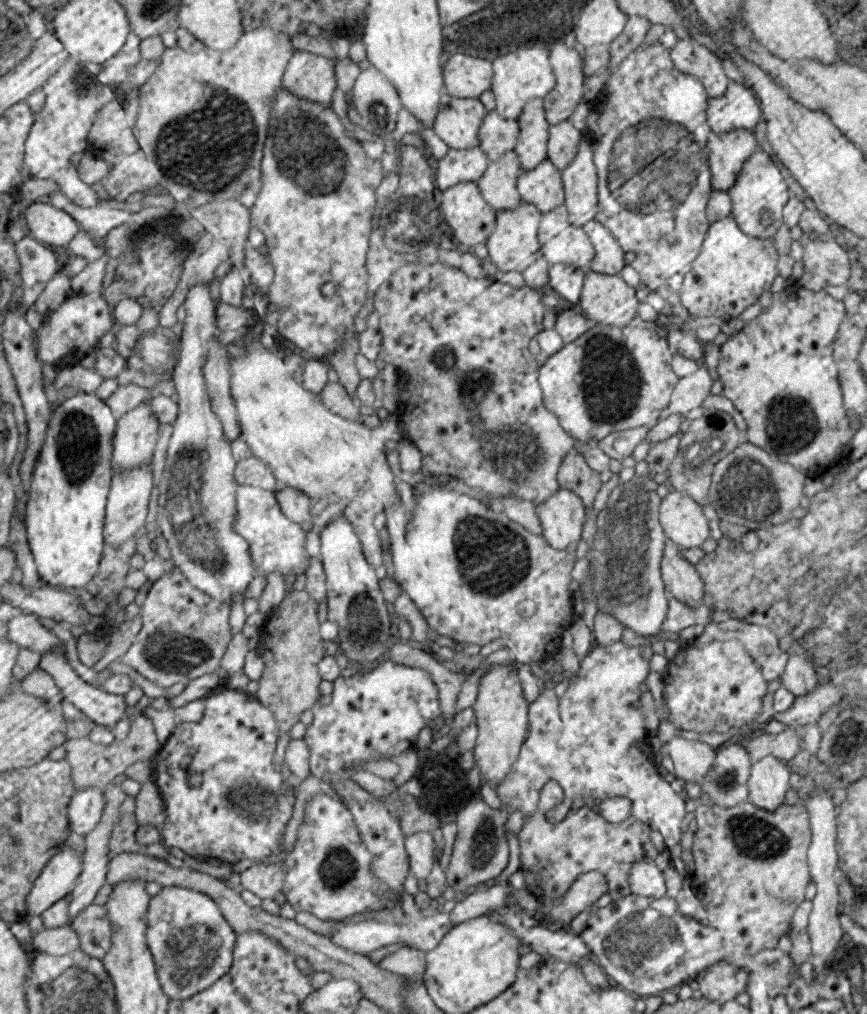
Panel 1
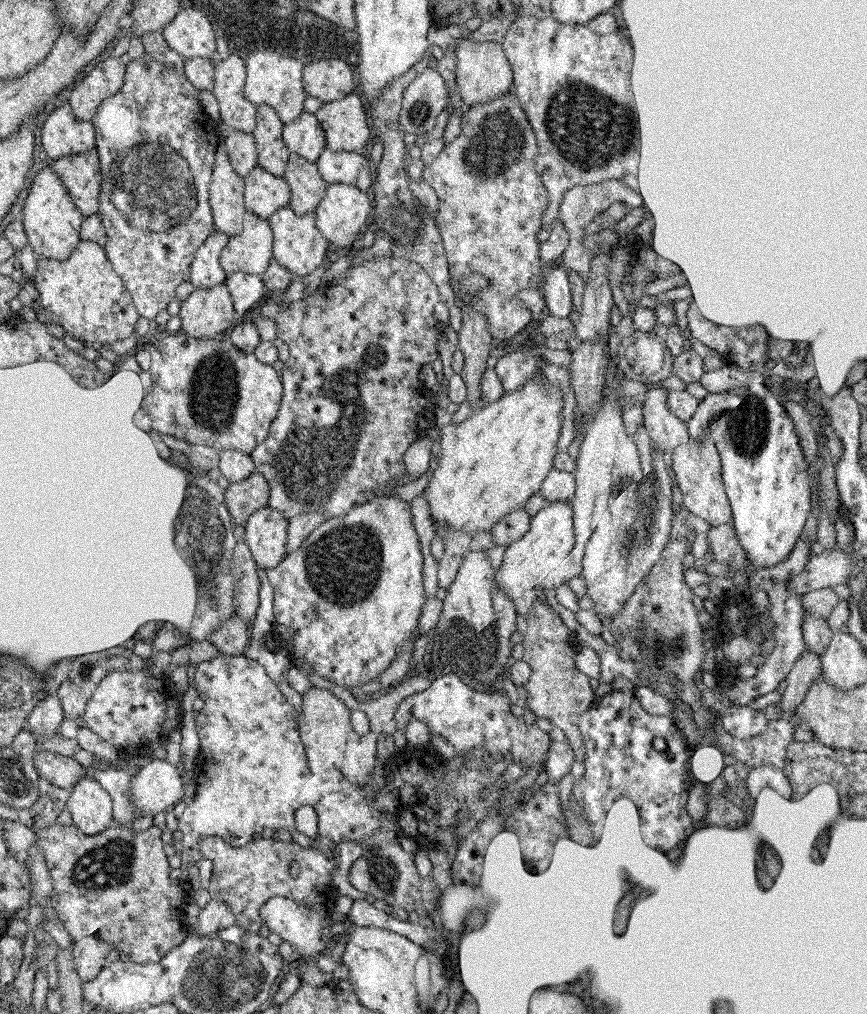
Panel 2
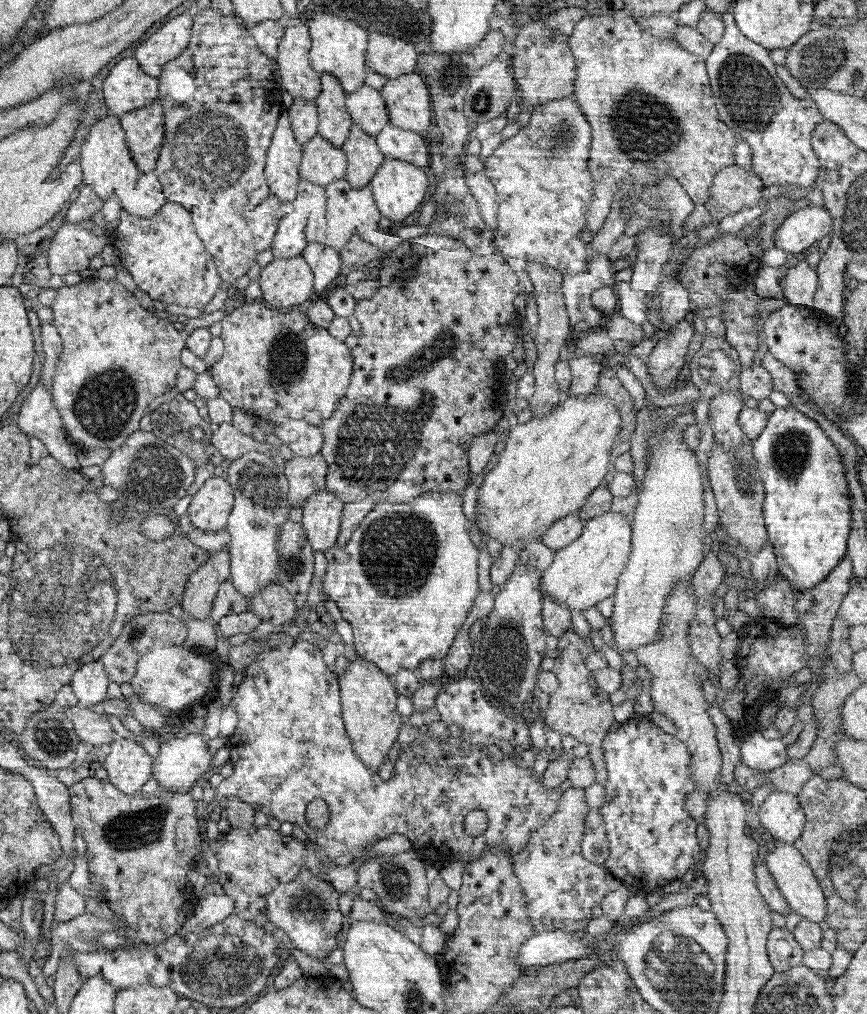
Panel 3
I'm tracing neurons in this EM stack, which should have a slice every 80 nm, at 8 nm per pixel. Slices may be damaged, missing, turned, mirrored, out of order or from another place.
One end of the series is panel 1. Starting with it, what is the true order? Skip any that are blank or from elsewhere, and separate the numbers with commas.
1, 2, 3

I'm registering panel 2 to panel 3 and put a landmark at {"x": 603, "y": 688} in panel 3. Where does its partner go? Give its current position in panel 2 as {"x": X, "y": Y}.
{"x": 578, "y": 672}

